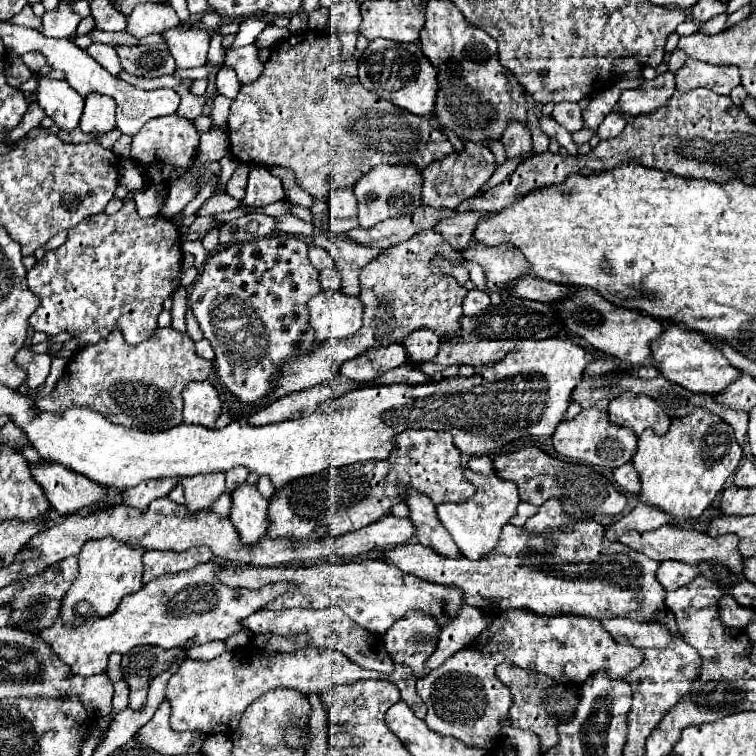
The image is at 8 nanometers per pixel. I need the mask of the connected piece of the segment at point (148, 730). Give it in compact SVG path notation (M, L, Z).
M162 701L154 717L146 725L140 727L138 739L162 755L198 753L206 735L204 733L174 733L170 729L168 717L170 717L170 703Z

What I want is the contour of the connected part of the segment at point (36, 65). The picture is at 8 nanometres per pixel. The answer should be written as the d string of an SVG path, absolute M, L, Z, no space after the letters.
M32 51L32 53L24 53L24 55L22 55L22 61L24 61L24 65L26 65L32 73L38 73L38 69L46 65L44 55L42 55L42 53L36 53L36 51Z

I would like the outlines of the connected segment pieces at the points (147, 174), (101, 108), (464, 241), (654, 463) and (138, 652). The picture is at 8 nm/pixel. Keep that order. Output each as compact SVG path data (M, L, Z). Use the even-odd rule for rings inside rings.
M168 115L168 117L158 117L148 121L138 135L132 137L132 149L130 149L130 159L142 169L146 185L140 191L132 193L132 199L138 207L138 215L142 218L154 217L162 209L162 203L166 199L166 193L162 189L168 189L172 181L192 173L194 169L200 169L196 175L196 189L200 191L204 185L208 185L212 179L218 179L216 183L216 193L220 193L220 163L208 163L200 165L198 163L198 143L200 143L200 131L196 131L194 123L190 119L178 117L178 115Z
M88 95L86 105L84 105L84 113L80 119L80 129L90 135L108 133L116 127L114 113L116 113L116 103L110 97Z
M478 211L464 213L460 217L452 217L452 219L440 221L434 227L434 231L438 231L456 251L460 251L460 249L466 249L466 247L476 243L476 239L474 239L476 225L480 223L480 219L484 219L488 215L490 213L478 213Z
M694 409L690 415L674 419L666 435L658 437L652 429L646 429L638 437L638 449L632 457L640 477L638 499L676 521L698 519L736 471L740 457L742 449L734 439L734 429L724 419Z
M140 645L132 653L122 655L122 675L130 687L130 709L142 709L148 687L160 673L168 671L180 657L182 649L160 649L152 645Z

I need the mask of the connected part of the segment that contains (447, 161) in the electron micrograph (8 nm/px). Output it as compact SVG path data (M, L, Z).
M466 143L464 151L458 155L448 155L440 161L432 161L424 171L424 185L422 185L422 203L430 207L458 207L464 199L474 197L480 187L492 177L496 169L496 161L492 151L486 145L476 145L476 143Z

